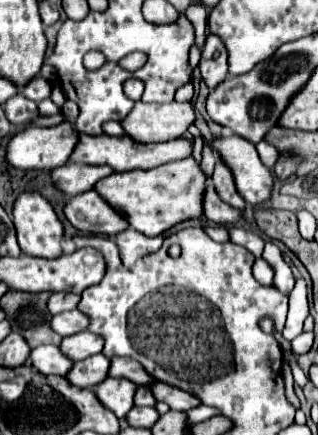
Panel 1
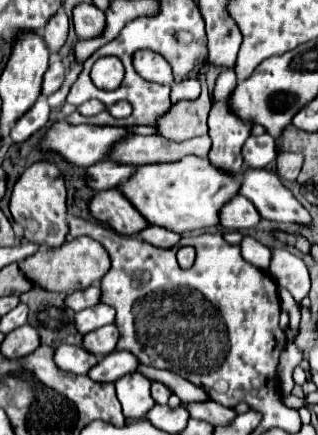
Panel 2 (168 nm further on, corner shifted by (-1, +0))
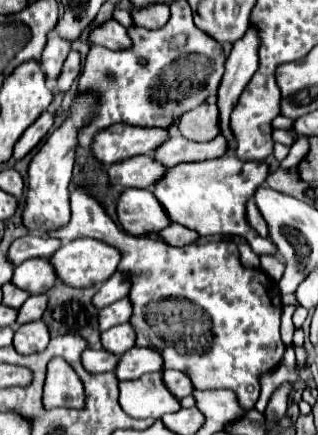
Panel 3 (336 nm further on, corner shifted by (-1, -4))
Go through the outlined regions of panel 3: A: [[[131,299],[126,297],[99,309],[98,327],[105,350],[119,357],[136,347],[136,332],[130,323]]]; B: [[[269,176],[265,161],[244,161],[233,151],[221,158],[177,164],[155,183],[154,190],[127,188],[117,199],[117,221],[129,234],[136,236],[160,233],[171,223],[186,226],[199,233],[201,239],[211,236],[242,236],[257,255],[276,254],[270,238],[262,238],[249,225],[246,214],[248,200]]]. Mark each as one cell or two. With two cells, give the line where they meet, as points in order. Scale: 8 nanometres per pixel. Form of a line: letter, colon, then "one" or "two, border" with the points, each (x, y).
A: two, border (129, 323), (118, 323), (101, 333)
B: two, border (152, 191), (162, 207), (172, 222)

